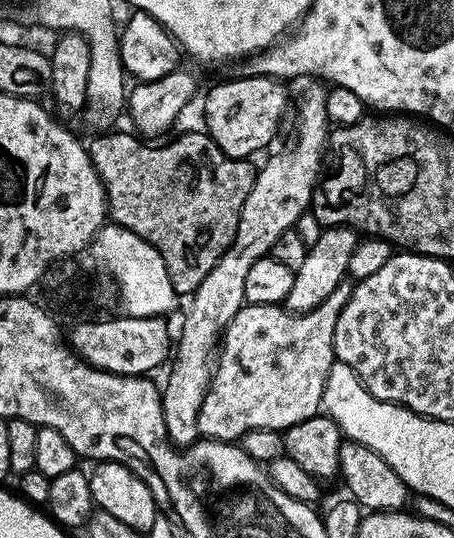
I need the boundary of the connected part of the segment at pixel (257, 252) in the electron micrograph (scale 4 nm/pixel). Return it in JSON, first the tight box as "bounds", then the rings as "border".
{"bounds":[162,81,330,449],"border":[[[312,81],[304,91],[304,96],[300,99],[300,112],[296,115],[296,140],[289,145],[285,151],[280,151],[277,155],[272,155],[256,172],[256,180],[242,205],[242,213],[238,217],[238,229],[234,233],[234,241],[224,251],[224,255],[202,277],[202,281],[197,285],[196,290],[190,296],[192,304],[188,307],[188,312],[184,315],[184,324],[180,327],[180,340],[174,343],[174,358],[171,360],[172,372],[168,375],[168,380],[162,383],[162,413],[164,414],[164,428],[168,434],[167,440],[174,447],[181,449],[195,443],[198,438],[196,430],[196,418],[200,412],[202,401],[206,397],[208,383],[212,380],[214,370],[214,352],[221,342],[224,330],[230,325],[234,313],[243,307],[246,300],[244,290],[246,289],[246,273],[250,273],[250,265],[254,261],[265,258],[271,252],[274,241],[282,237],[282,233],[293,230],[297,226],[296,222],[304,215],[304,210],[311,208],[314,203],[314,192],[318,186],[318,180],[322,175],[322,164],[326,159],[326,148],[328,146],[328,136],[330,134],[330,120],[326,113],[326,97],[328,91],[325,84],[320,81]]]}

